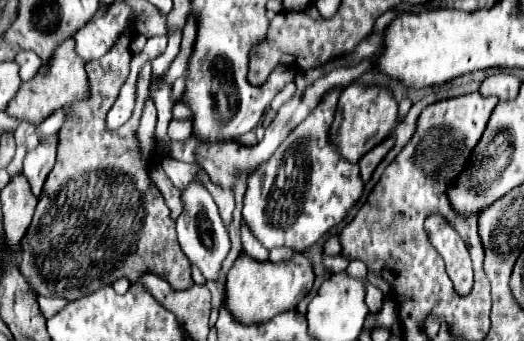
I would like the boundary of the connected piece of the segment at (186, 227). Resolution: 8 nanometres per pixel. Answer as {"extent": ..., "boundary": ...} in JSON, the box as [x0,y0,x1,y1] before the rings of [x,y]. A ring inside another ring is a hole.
{"extent":[177,183,231,281],"boundary":[[[197,183],[189,185],[183,191],[183,207],[185,207],[185,211],[177,219],[179,245],[181,245],[183,253],[187,255],[187,259],[201,269],[205,279],[219,281],[221,263],[231,249],[229,233],[227,233],[227,227],[223,225],[223,221],[219,217],[219,209],[217,209],[213,197],[209,195],[209,191],[203,185],[197,185]]]}

